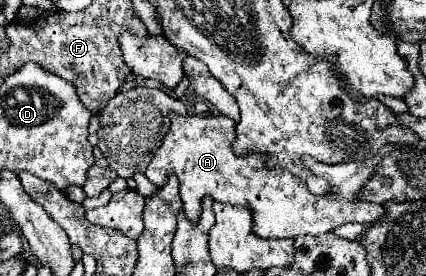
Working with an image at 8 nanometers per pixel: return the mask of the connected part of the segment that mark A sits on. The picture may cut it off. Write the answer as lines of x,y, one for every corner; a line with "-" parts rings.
172,114
172,126
170,132
166,134
166,138
162,140
160,150
154,154
148,170
146,170
146,178
162,188
162,184
166,184
168,172
174,172
180,180
180,196
184,202
184,214
188,220
196,220
198,222
198,214
200,214
200,204
204,196
212,196
212,200
216,202
224,202
224,204
240,204
246,206
252,214
254,214
254,226
252,232
260,238
294,238
300,234
326,234
330,230
334,230
336,226
342,226
346,222
360,222
364,226
370,226
374,220
378,220
378,216
382,216
384,206
380,204
370,204
370,202
360,202
358,200
358,188
362,188
362,184
370,178
374,166
378,166
378,162
382,160
382,156
386,156
388,152
394,150
394,146
384,146
381,148
378,156
361,162
344,162
344,164
322,164
316,162
314,158
308,156
308,166
316,176
326,178
332,184
332,192
328,196
314,196
308,188
306,182
286,170
280,168
268,168
264,164
264,156
262,154
246,154
246,156
236,156
232,150
232,142
234,142
234,122
226,116
178,116

